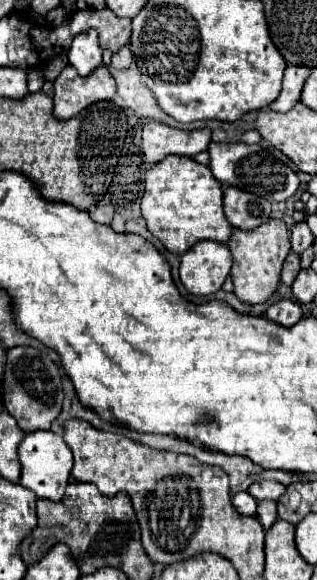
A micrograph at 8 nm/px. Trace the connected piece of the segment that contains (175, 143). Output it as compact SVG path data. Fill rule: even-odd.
M148 122L142 128L142 152L146 162L152 166L160 162L164 156L196 156L210 146L210 130L178 130L166 124Z

